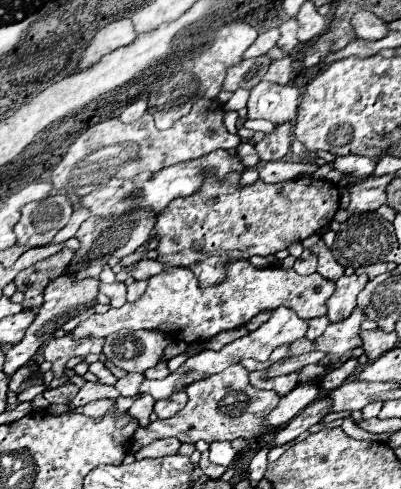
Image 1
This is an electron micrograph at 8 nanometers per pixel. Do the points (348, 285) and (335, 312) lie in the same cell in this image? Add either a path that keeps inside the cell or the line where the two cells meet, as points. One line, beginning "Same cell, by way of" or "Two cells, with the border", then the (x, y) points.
Same cell, by way of (342, 297)

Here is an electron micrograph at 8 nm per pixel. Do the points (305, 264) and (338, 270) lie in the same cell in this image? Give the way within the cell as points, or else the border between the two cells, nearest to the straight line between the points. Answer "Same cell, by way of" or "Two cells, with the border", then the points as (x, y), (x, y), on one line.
Two cells, with the border (311, 250), (313, 251), (313, 254), (316, 254), (318, 256), (317, 272)

